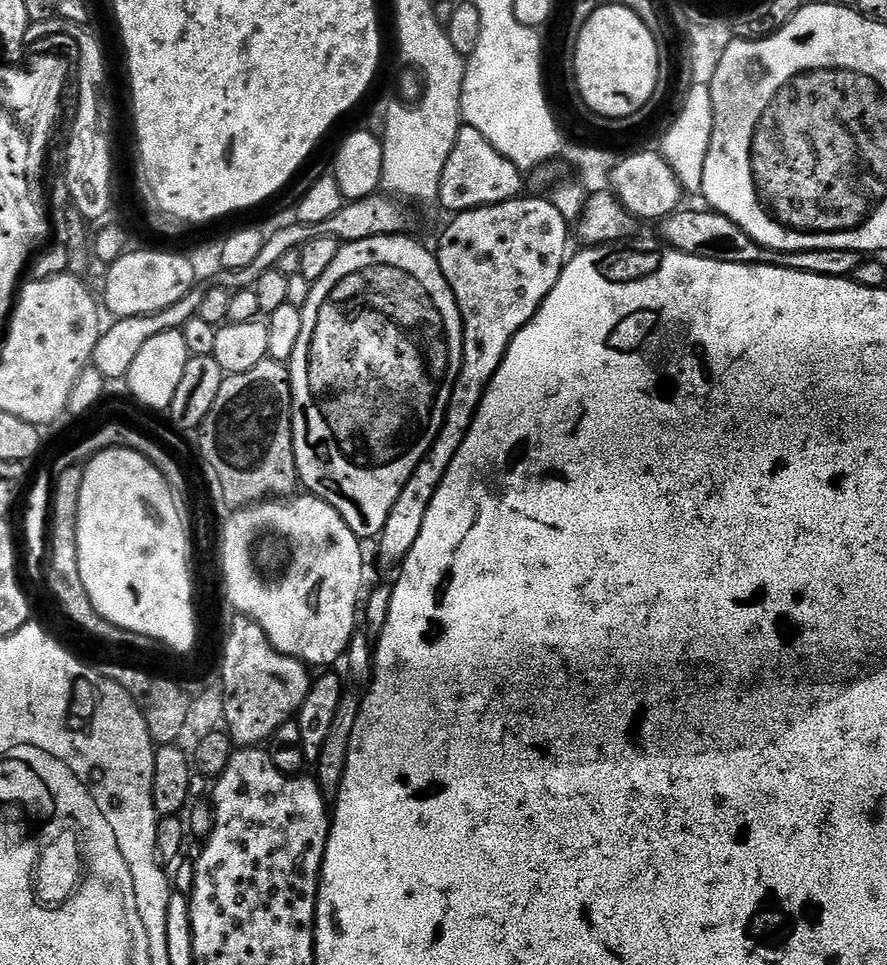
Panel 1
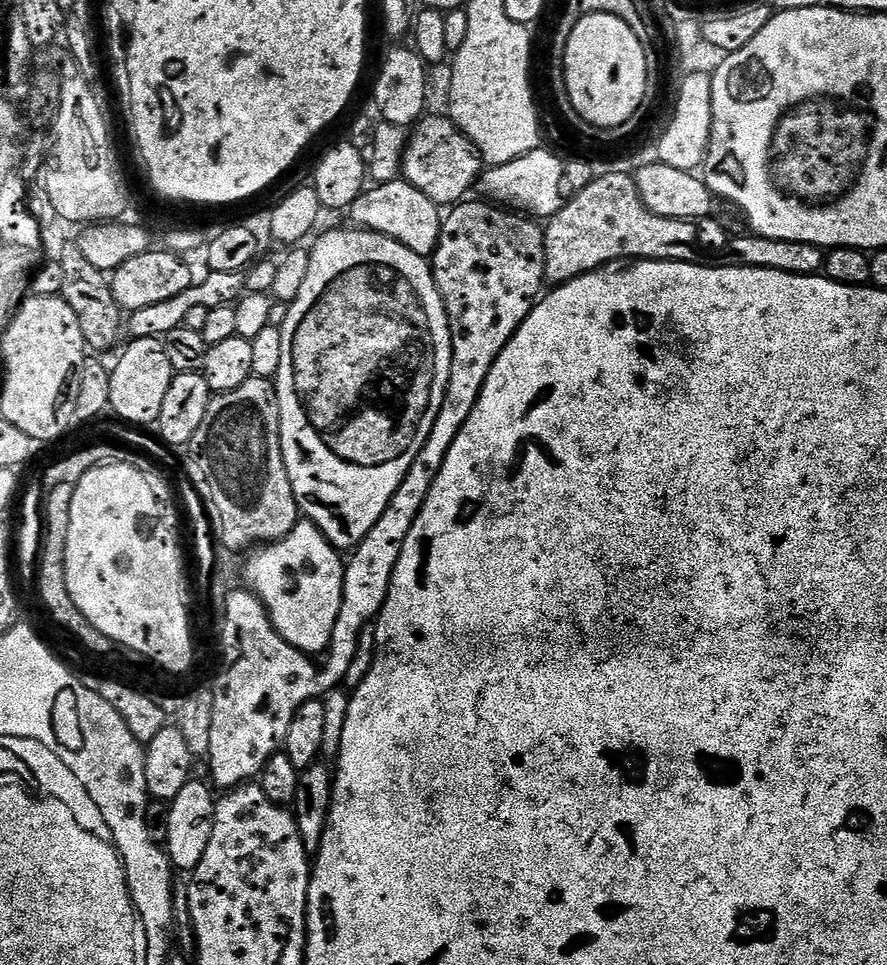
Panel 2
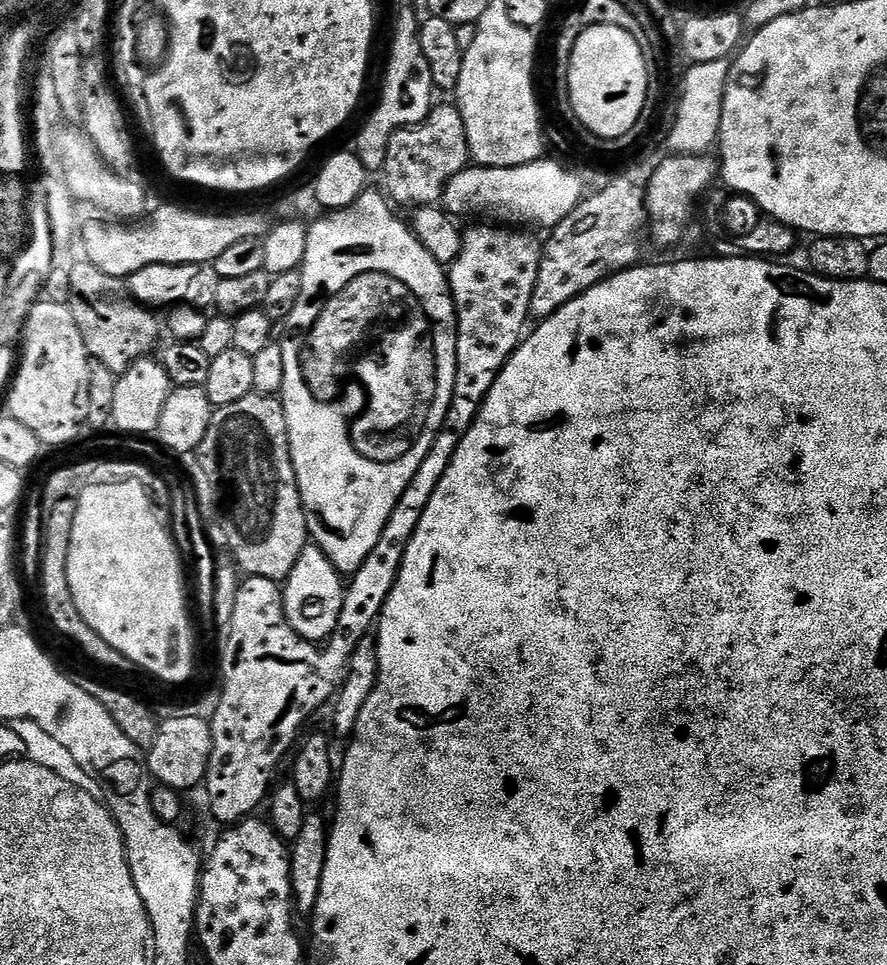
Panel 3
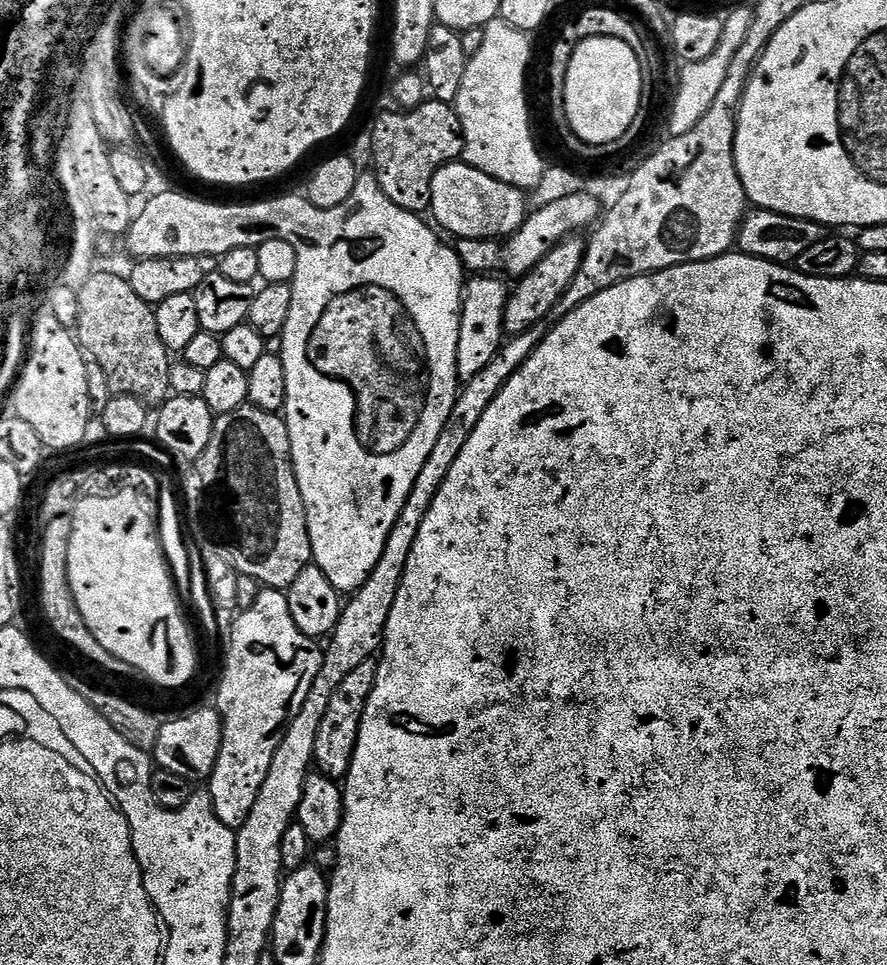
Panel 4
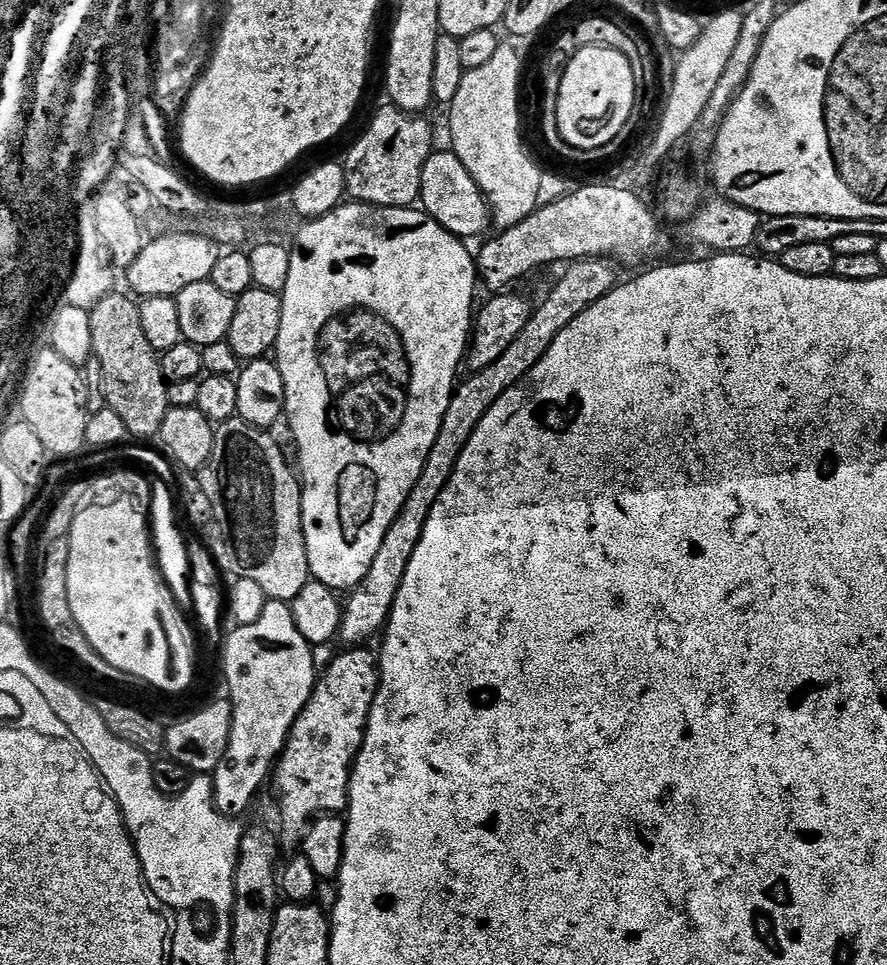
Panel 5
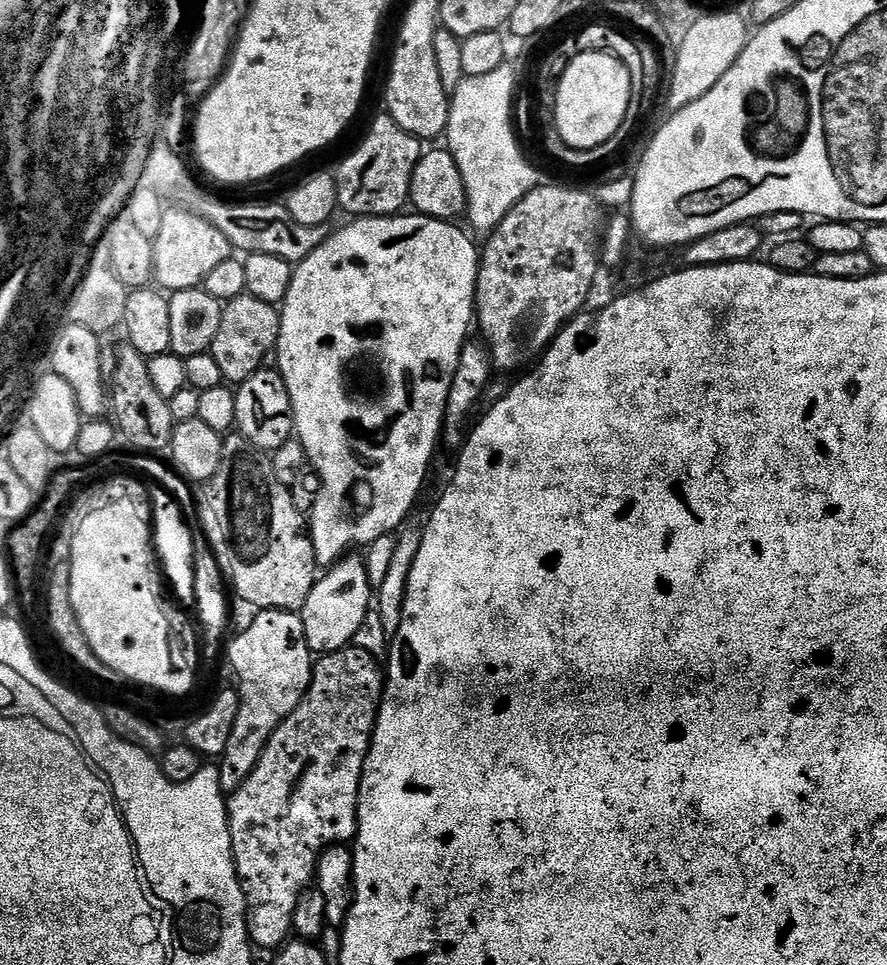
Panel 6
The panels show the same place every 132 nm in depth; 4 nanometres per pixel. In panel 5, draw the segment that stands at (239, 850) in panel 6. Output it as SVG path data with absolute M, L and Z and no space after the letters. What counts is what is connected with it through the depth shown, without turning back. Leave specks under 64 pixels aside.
M364 646L344 650L325 672L323 669L307 706L294 722L292 733L274 765L276 796L280 799L280 812L284 815L284 836L288 840L294 839L296 835L297 839L318 816L344 814L348 811L348 787L352 781L352 765L356 763L356 755L364 745L368 715L376 692L380 689L380 666L377 657L371 656L368 650Z

